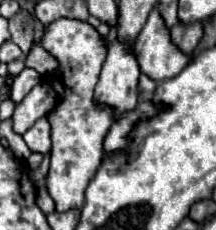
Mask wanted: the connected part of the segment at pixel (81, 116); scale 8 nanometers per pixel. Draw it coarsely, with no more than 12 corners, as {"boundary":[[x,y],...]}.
{"boundary":[[79,20],[41,46],[59,60],[47,188],[79,210],[101,166],[111,108],[93,104],[107,48]]}

